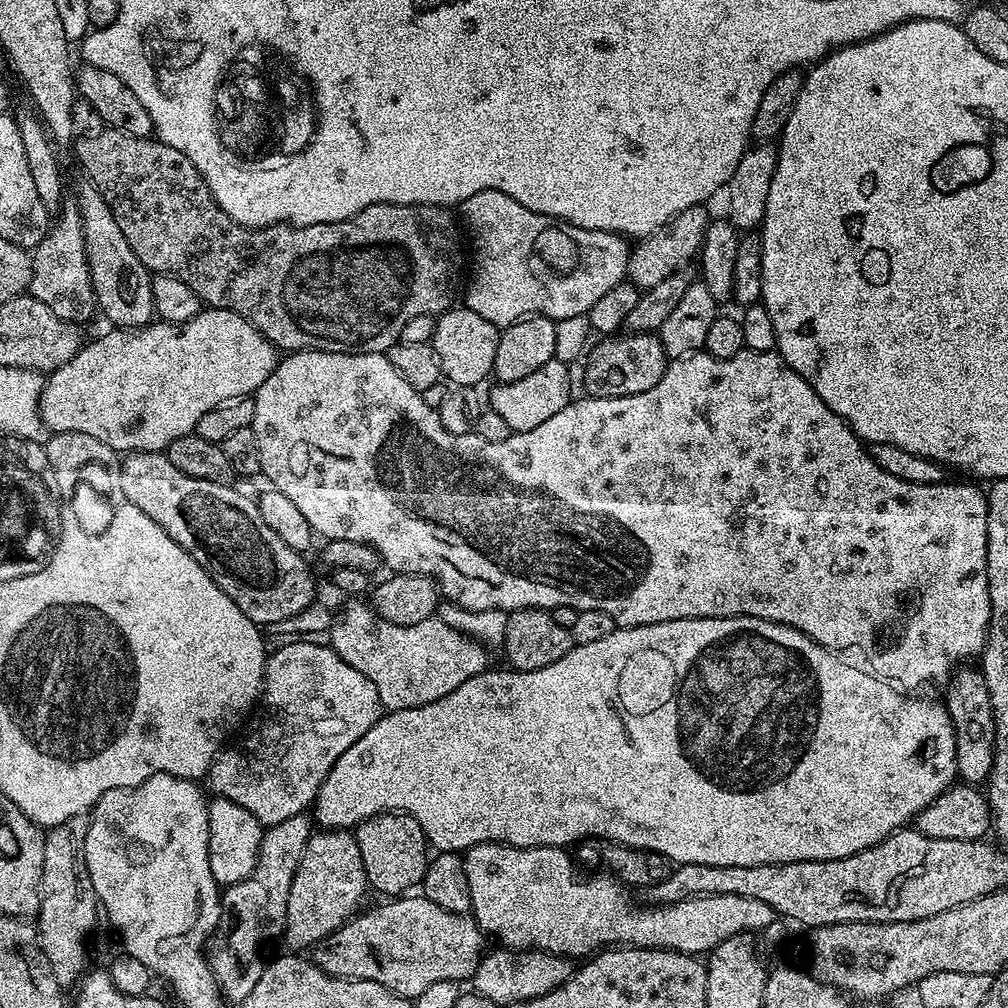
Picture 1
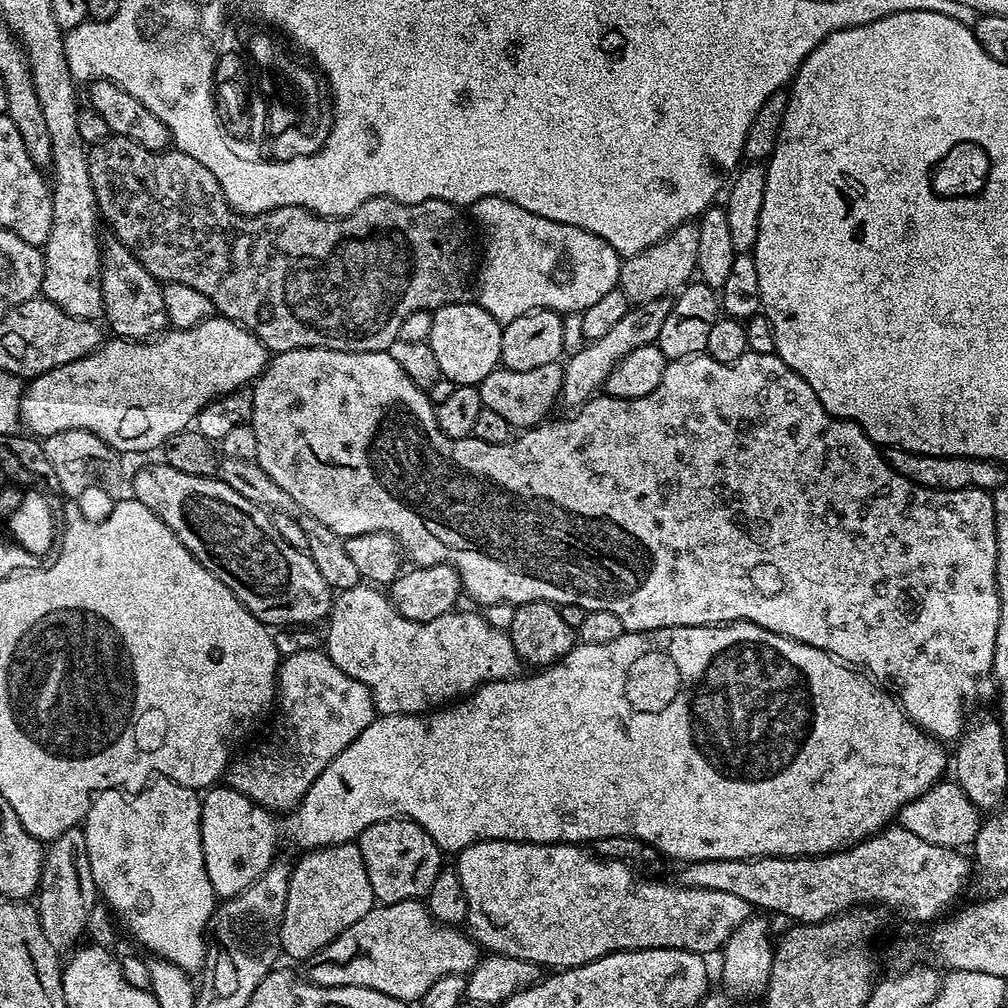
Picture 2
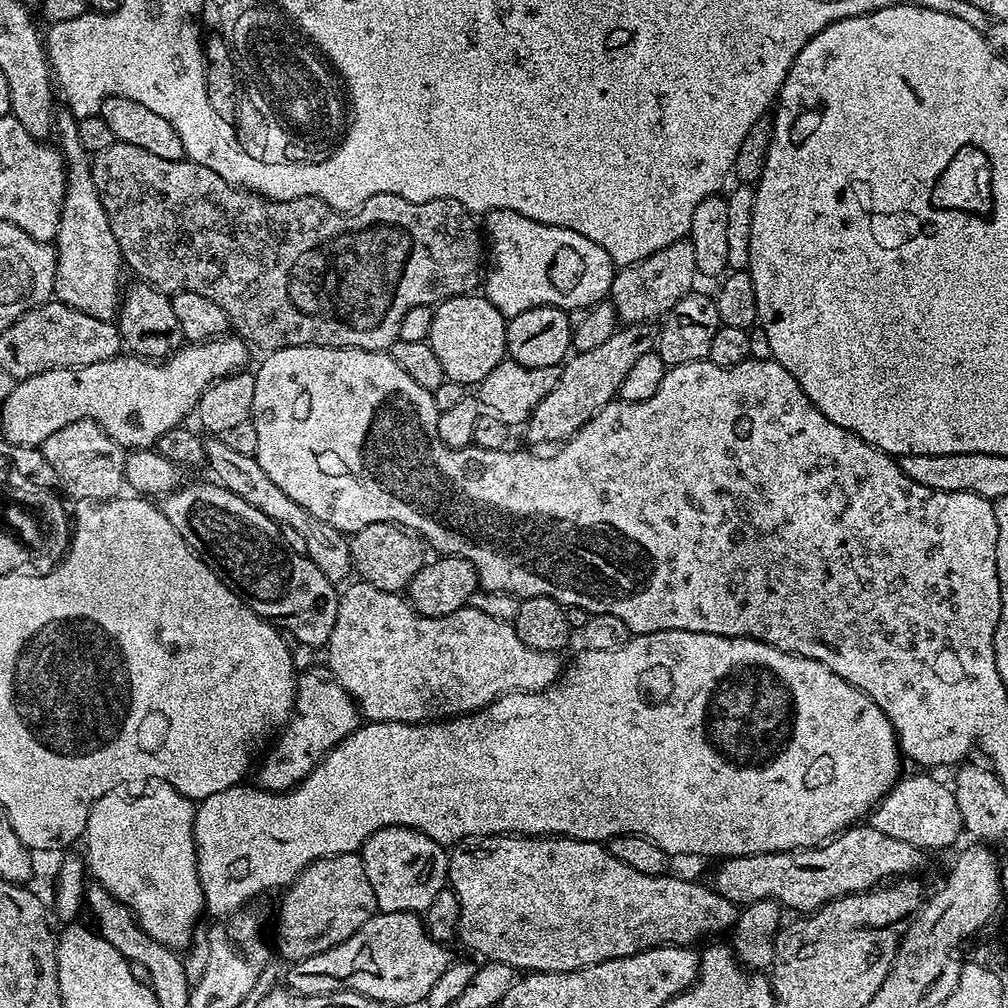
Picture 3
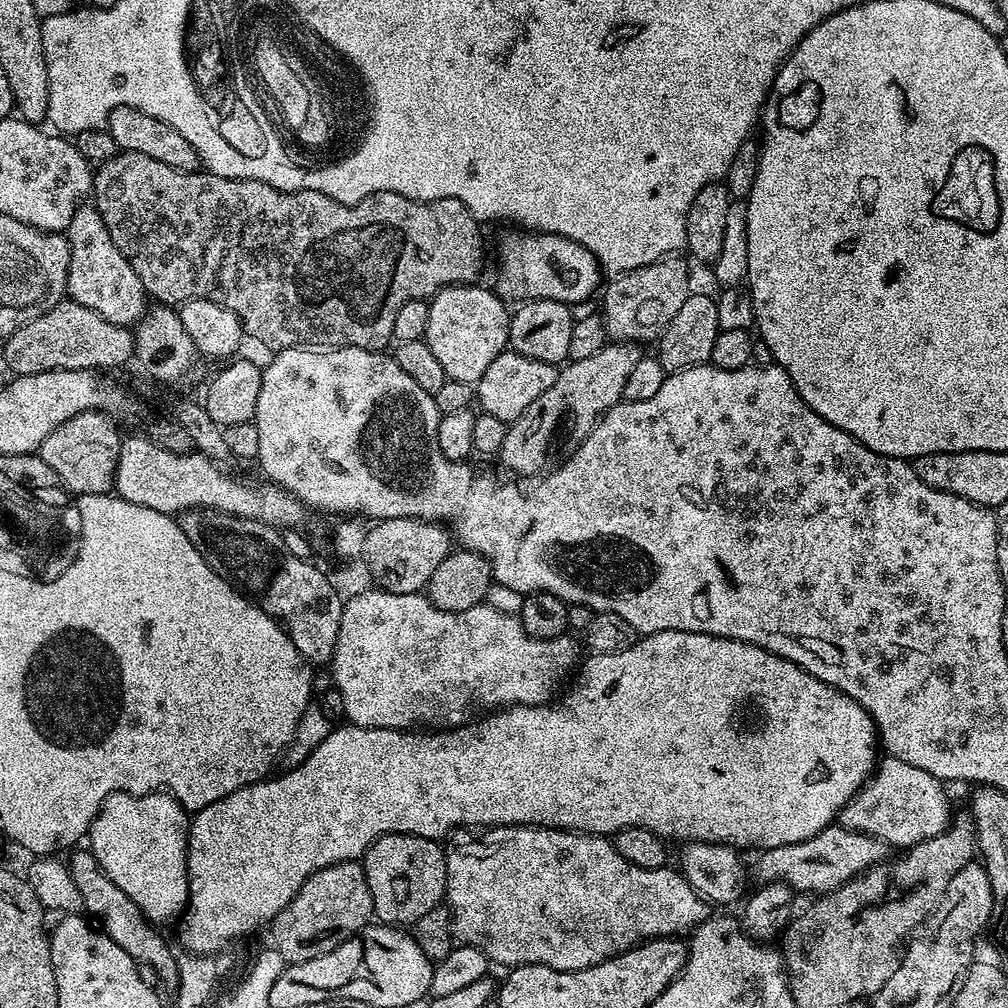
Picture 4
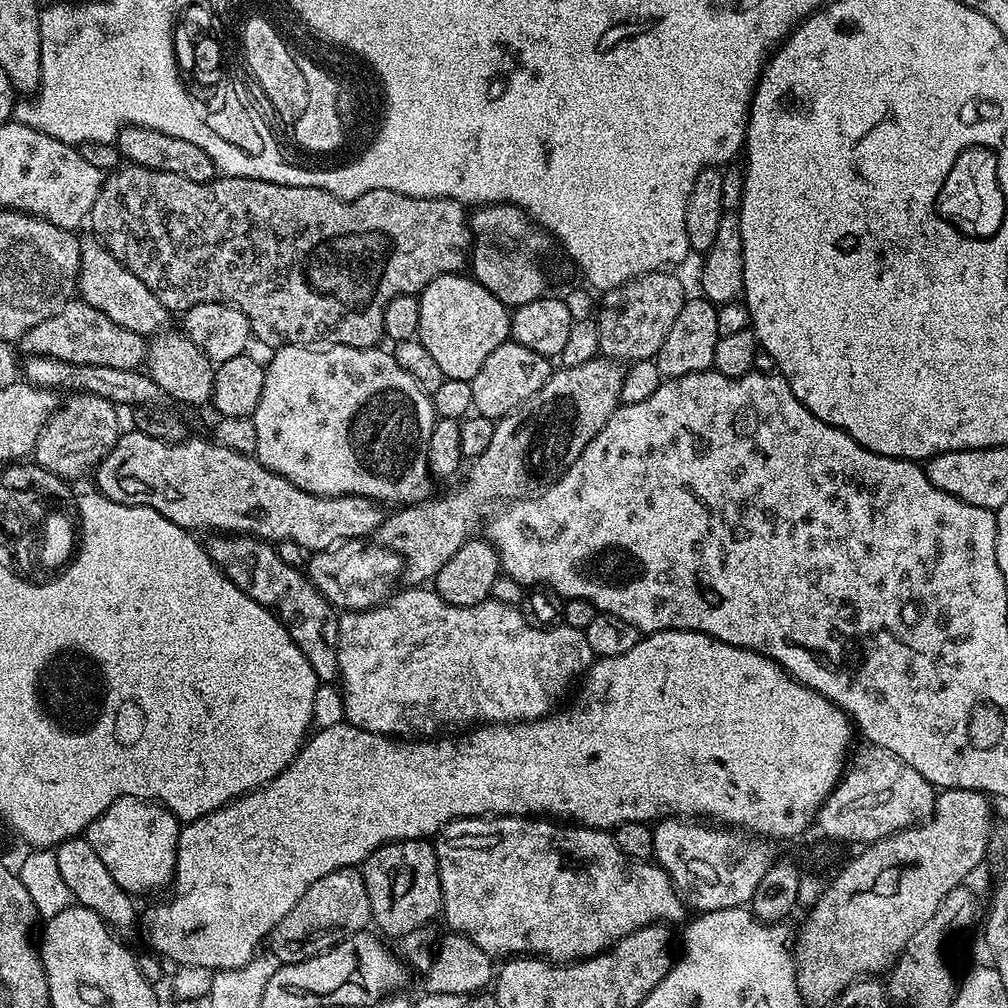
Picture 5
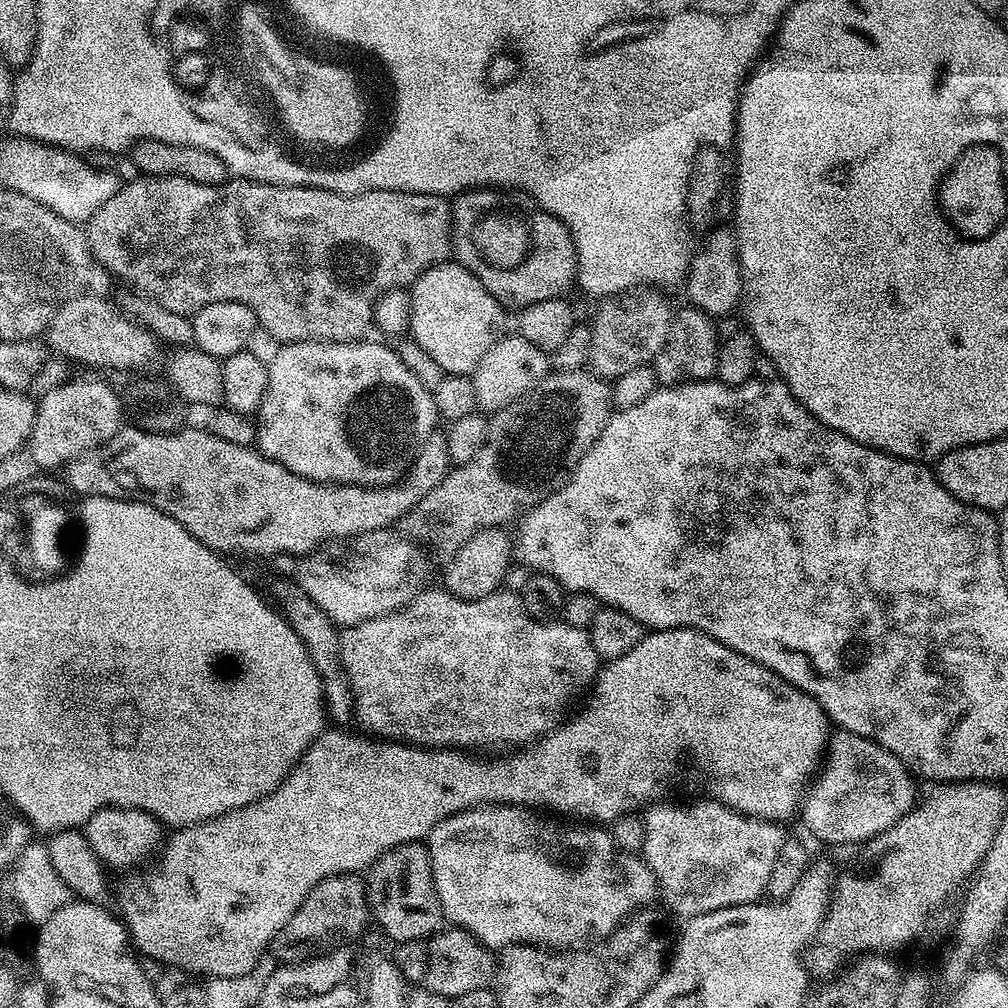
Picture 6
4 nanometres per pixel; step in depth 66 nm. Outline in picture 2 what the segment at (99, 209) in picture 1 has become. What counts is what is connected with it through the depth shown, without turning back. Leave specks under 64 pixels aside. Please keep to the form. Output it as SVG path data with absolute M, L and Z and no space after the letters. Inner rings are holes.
M108 238L100 249L102 266L103 319L112 327L111 335L126 340L155 338L169 327L161 281L149 274L146 266L118 239Z

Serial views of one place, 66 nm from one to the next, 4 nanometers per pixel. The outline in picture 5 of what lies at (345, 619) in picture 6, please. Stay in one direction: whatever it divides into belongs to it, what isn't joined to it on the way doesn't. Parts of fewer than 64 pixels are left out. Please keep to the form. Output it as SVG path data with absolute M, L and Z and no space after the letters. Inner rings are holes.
M363 539L349 540L337 543L335 546L324 549L323 552L314 552L309 555L306 561L306 575L312 584L321 594L332 603L337 610L347 610L349 612L361 612L367 608L375 608L377 604L384 603L389 596L393 595L398 581L402 576L402 561L397 552L392 552L389 548L384 548L378 542L372 542L368 546Z

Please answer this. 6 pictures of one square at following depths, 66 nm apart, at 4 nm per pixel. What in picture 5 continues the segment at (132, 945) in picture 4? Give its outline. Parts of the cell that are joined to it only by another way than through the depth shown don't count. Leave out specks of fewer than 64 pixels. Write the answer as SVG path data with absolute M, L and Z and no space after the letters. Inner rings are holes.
M79 836L74 839L68 839L64 843L57 845L54 851L55 861L58 864L58 870L61 871L61 877L65 879L66 886L70 888L73 899L81 907L94 910L104 920L105 924L122 934L130 929L135 922L137 925L138 916L136 920L136 908L132 902L131 893L118 886L118 882L115 882L114 878L111 877L110 870L107 870L106 866L103 865L102 858L98 857L94 848L90 846L87 837Z

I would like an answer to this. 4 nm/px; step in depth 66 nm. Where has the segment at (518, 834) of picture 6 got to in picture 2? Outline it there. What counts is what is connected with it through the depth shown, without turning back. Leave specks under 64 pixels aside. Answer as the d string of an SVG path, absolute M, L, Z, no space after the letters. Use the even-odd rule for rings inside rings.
M480 838L474 844L463 845L455 857L457 860L454 871L458 882L462 884L462 894L466 894L466 906L468 907L466 928L477 945L497 956L522 958L522 962L530 962L544 970L577 968L615 952L633 952L647 948L673 948L674 950L690 950L701 954L709 954L708 952L716 954L721 951L724 943L730 938L730 934L734 933L734 930L737 930L742 922L746 922L754 914L752 905L745 902L744 899L738 898L738 894L725 894L723 890L686 888L676 882L673 884L651 884L648 881L651 879L641 878L620 860L606 860L591 851L588 853L586 849L587 847L578 844L523 844L514 838Z

